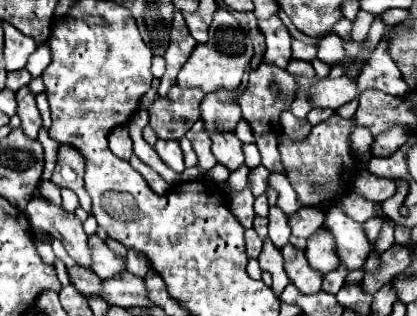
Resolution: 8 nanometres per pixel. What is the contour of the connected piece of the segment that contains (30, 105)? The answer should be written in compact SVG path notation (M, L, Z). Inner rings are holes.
M20 87L20 91L16 91L16 103L18 103L18 117L22 121L22 131L30 137L30 139L36 139L38 135L38 129L42 125L42 119L40 119L40 113L38 113L38 107L36 107L36 101L34 101L34 93L30 93L28 87Z

